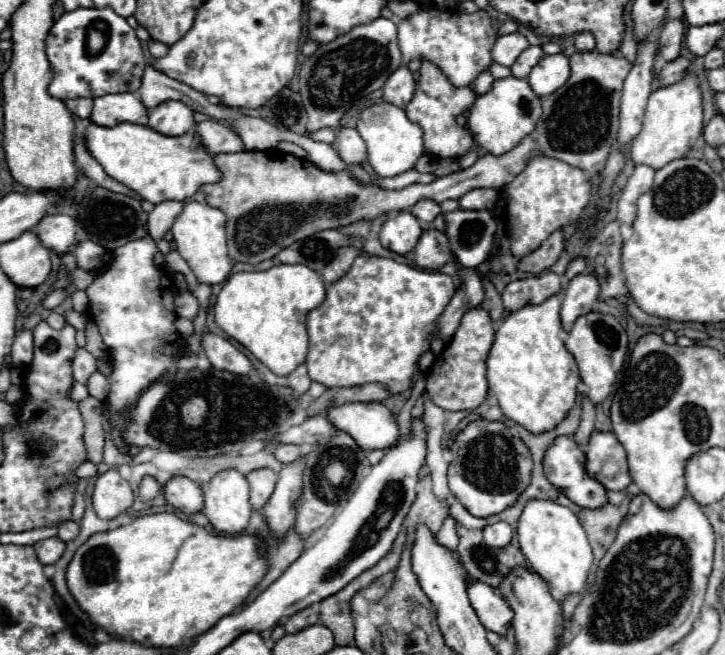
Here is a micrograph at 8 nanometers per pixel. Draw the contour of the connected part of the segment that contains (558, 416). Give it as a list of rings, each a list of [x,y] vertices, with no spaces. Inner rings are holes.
[[[556,295],[540,305],[528,305],[508,315],[496,331],[486,361],[490,391],[498,397],[502,413],[534,435],[560,425],[578,397],[580,371],[574,357],[566,351],[564,341],[568,333],[560,321],[560,299]]]

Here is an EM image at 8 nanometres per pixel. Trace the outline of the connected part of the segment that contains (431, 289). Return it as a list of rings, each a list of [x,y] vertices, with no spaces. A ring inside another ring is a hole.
[[[358,255],[344,279],[332,283],[322,305],[312,309],[306,317],[310,349],[306,357],[312,381],[326,387],[356,387],[366,383],[382,383],[392,393],[402,393],[410,387],[414,369],[422,353],[430,351],[434,333],[438,331],[438,317],[450,303],[456,287],[452,277],[440,271],[422,271],[410,265],[396,263],[384,257]]]

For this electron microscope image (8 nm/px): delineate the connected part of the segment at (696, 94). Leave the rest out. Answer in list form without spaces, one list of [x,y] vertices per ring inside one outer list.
[[[688,69],[684,71],[684,77],[678,83],[650,93],[646,115],[644,115],[644,127],[630,145],[630,159],[636,165],[642,163],[652,169],[660,169],[670,161],[684,157],[702,135],[702,127],[704,127],[702,91],[694,71]]]

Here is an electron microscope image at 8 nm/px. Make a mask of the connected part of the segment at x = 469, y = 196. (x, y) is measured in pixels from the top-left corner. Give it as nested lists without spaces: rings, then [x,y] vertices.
[[[488,187],[472,189],[460,199],[460,207],[462,209],[494,209],[498,195],[500,195],[498,189],[488,189]]]

